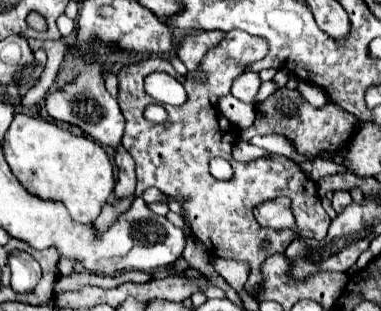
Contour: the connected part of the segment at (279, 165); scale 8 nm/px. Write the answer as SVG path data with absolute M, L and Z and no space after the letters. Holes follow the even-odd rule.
M234 30L234 32L228 32L226 38L222 40L222 44L218 48L212 48L208 54L206 54L206 60L202 60L200 64L200 70L208 72L208 78L206 78L206 84L198 84L196 80L192 80L190 76L180 76L176 74L176 70L172 68L170 62L162 60L162 58L150 58L150 60L142 60L142 62L134 62L134 64L128 64L120 70L118 74L118 104L122 108L122 114L126 118L126 132L124 132L124 148L128 150L128 154L134 158L136 162L136 178L138 178L138 186L136 186L136 196L140 196L148 186L156 186L158 190L162 190L164 194L176 198L176 200L182 200L186 198L188 202L184 204L184 212L186 212L186 220L190 222L190 230L194 234L196 240L200 240L206 250L212 254L212 256L218 256L218 258L230 258L230 260L238 260L238 262L246 262L250 266L250 274L248 274L248 282L246 282L246 290L248 292L254 292L254 286L258 288L260 284L260 264L262 260L266 260L268 256L276 254L276 252L284 252L286 246L290 244L292 240L292 232L274 232L274 230L266 230L262 228L256 218L254 218L254 208L264 202L264 200L274 200L278 196L288 196L292 198L292 212L294 212L294 218L296 218L296 224L298 224L298 232L302 238L316 238L316 240L322 240L327 235L330 226L330 218L322 204L320 204L320 198L318 198L318 188L316 188L316 182L292 160L292 158L286 158L286 156L278 156L278 154L268 154L268 156L262 156L258 160L252 160L252 162L234 162L232 164L232 170L234 170L234 176L230 180L216 180L210 176L208 172L208 164L212 158L218 158L218 156L224 156L224 158L230 158L230 152L232 152L232 144L236 142L238 134L236 130L232 128L232 124L218 112L218 108L214 108L214 100L218 96L224 96L224 94L230 94L230 88L232 88L232 82L244 72L244 66L248 62L256 62L256 60L262 60L264 56L268 54L268 44L264 38L260 36L252 36L248 32L242 32L242 30ZM150 72L168 72L172 74L176 80L180 80L180 84L186 88L188 92L188 100L182 104L182 106L166 106L166 112L168 112L168 120L164 124L150 124L144 120L142 112L148 104L152 104L154 100L144 92L144 86L142 86L142 80L146 74ZM262 240L270 240L272 246L268 246L268 250L260 250L260 242Z

